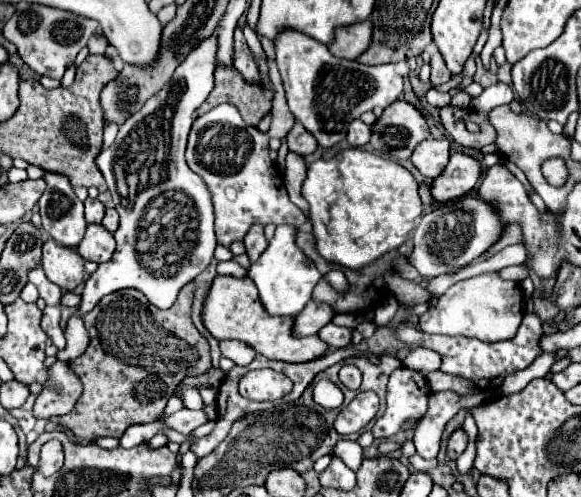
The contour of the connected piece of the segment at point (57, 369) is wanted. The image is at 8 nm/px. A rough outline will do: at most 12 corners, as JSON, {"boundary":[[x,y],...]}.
{"boundary":[[67,361],[51,365],[51,383],[33,407],[35,419],[67,415],[83,391]]}

